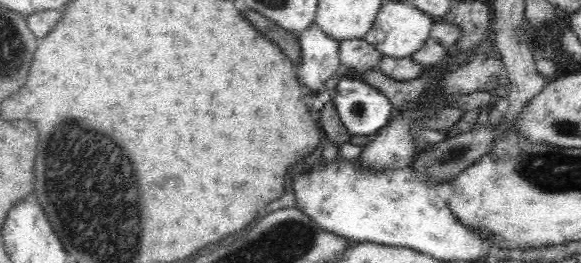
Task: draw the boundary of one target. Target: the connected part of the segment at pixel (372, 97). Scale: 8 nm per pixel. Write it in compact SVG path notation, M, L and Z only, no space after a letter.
M339 78L332 100L351 136L376 136L393 112L389 98L359 78Z

